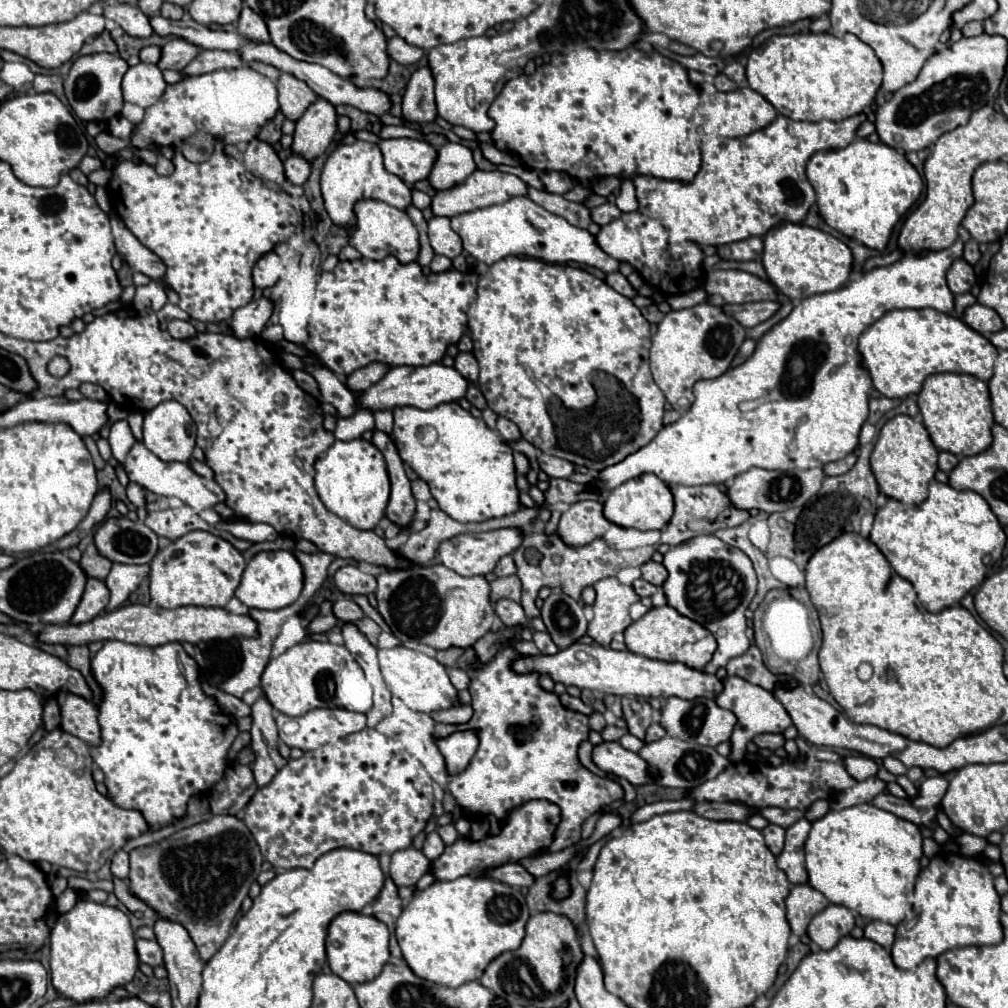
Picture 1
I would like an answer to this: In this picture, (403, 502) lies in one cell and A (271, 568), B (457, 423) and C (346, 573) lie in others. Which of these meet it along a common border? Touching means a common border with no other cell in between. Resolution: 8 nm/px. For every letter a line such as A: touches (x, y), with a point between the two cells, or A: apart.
A: apart
B: touches (397, 449)
C: apart

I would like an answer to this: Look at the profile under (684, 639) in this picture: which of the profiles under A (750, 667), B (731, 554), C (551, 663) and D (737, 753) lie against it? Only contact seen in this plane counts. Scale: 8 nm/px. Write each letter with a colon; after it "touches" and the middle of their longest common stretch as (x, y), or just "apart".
A: apart
B: touches (703, 627)
C: touches (663, 661)
D: apart

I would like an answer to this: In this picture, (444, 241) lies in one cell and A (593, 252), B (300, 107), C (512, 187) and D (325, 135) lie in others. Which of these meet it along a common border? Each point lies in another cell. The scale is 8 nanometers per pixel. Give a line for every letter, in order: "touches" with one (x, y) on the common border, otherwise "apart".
A: touches (457, 235)
B: apart
C: touches (442, 215)
D: apart

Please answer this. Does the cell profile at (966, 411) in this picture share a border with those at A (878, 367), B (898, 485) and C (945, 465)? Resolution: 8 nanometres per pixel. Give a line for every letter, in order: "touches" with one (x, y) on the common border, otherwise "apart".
A: touches (953, 373)
B: touches (928, 434)
C: touches (950, 453)

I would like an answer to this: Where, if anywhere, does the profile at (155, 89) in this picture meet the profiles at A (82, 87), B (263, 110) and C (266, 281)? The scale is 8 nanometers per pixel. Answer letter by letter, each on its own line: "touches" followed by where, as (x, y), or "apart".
A: touches (121, 86)
B: touches (159, 98)
C: apart

